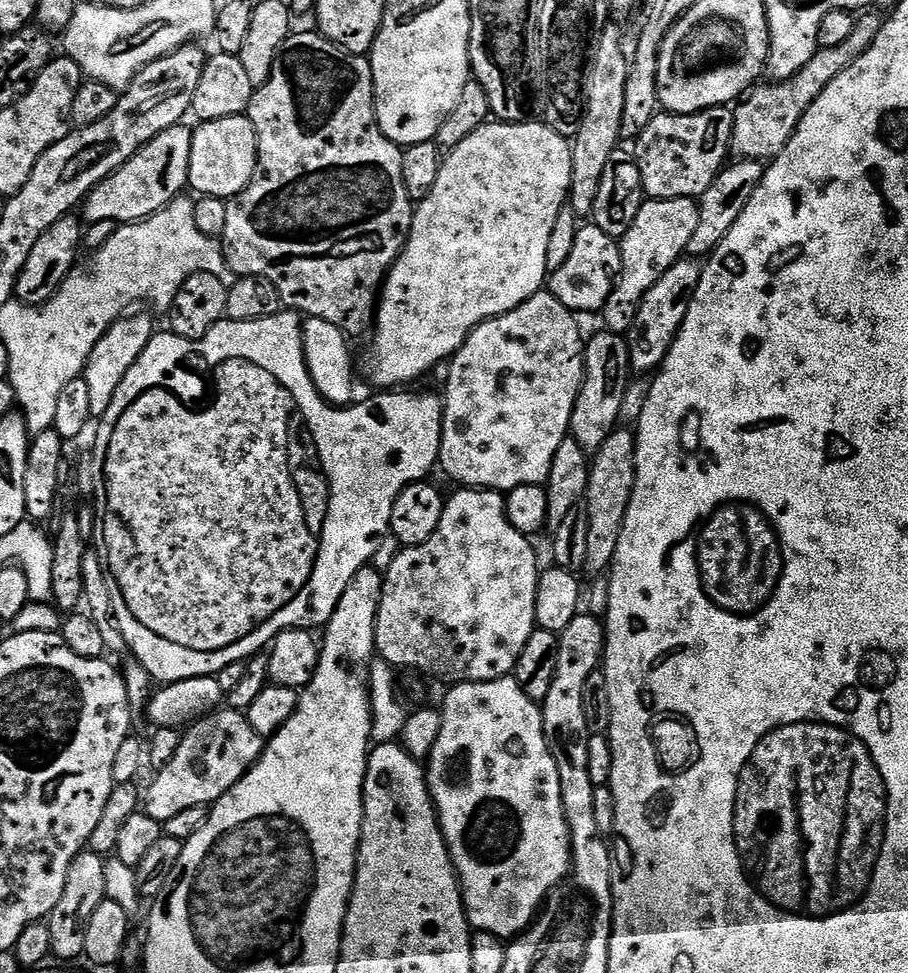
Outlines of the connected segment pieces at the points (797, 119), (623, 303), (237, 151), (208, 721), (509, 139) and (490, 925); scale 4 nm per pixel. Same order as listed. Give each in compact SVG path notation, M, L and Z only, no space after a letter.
M861 15L857 19L854 34L850 34L846 42L841 42L839 46L820 48L814 54L814 58L806 66L802 66L802 70L798 70L798 74L794 74L790 79L768 82L765 88L757 87L749 91L734 108L731 155L741 160L771 162L778 154L782 154L786 142L790 142L796 127L802 122L806 110L810 110L818 94L822 94L822 90L826 90L830 82L834 82L875 42L881 25L882 20L879 15Z
M670 198L669 200L645 199L638 210L633 225L619 241L621 252L621 268L615 288L609 295L602 309L602 317L607 331L627 334L632 329L638 308L643 299L656 282L677 264L687 253L690 238L694 238L694 230L698 230L700 221L700 205L695 199Z
M247 115L206 120L195 125L190 146L188 183L200 196L229 201L248 189L256 173L258 138Z
M217 710L183 729L174 758L155 773L148 792L143 793L142 808L150 818L166 821L190 806L211 806L232 789L260 760L265 737L250 726L240 710Z
M489 122L478 130L474 130L474 134L470 134L470 138L462 142L462 146L458 146L443 157L438 182L434 182L434 190L430 190L427 198L415 205L408 241L404 244L404 249L401 250L395 264L389 268L378 297L374 331L371 333L372 341L369 342L364 357L361 360L359 357L358 360L359 375L361 377L364 375L373 384L373 389L396 390L401 386L411 385L408 384L411 380L426 375L435 364L442 363L443 365L451 361L457 350L466 342L466 338L483 320L493 320L496 316L514 310L522 302L529 300L535 292L545 287L546 277L549 275L546 250L550 250L550 236L554 234L554 226L562 210L568 204L568 191L572 185L572 146L565 137L557 134L546 122L536 123Z
M503 676L500 680L490 682L474 682L473 684L457 684L447 689L448 697L444 700L444 708L440 712L442 718L442 730L438 730L438 742L434 742L434 750L426 757L426 775L428 777L428 787L432 794L432 803L436 805L436 816L440 819L440 833L444 835L444 841L448 847L448 853L452 859L452 867L456 870L456 879L460 882L460 895L464 898L464 912L468 915L468 923L477 932L489 932L499 936L501 940L508 942L517 936L521 936L526 929L532 926L532 921L540 915L546 901L569 879L572 871L572 839L568 833L568 823L566 814L562 810L562 782L558 782L558 766L552 757L552 751L548 745L548 739L544 733L544 713L541 705L537 701L526 698L526 690L512 676Z

